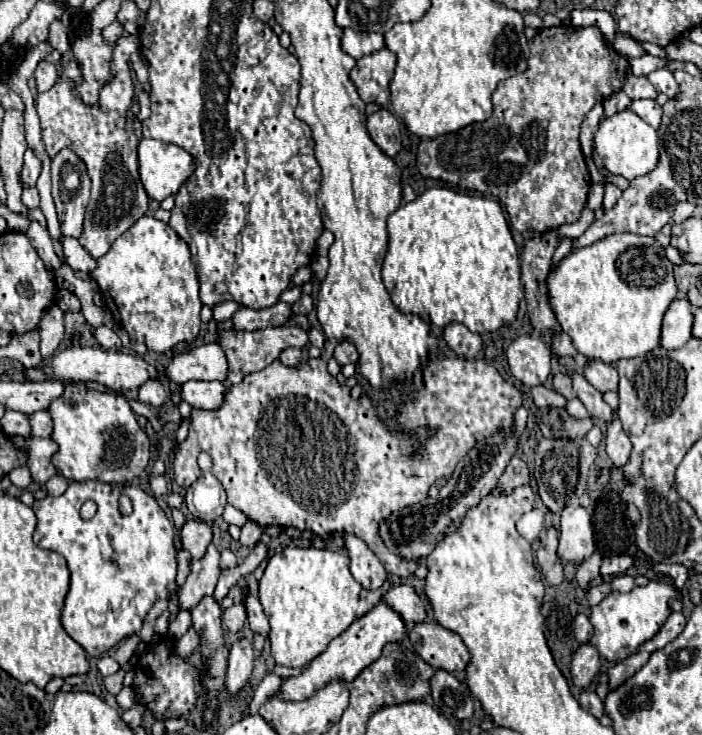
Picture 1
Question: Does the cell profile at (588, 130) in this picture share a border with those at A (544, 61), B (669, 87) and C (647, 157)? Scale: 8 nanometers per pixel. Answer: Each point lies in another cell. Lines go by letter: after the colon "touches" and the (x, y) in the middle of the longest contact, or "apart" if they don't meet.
A: touches (580, 126)
B: apart
C: touches (595, 133)

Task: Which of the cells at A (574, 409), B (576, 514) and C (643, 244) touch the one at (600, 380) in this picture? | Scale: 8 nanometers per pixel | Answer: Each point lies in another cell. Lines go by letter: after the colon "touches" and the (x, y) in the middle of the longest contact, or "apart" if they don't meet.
A: apart
B: apart
C: touches (601, 360)

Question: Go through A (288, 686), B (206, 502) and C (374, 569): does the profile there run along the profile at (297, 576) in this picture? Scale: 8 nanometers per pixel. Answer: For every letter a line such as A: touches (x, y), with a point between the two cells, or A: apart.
A: touches (342, 632)
B: apart
C: touches (356, 579)

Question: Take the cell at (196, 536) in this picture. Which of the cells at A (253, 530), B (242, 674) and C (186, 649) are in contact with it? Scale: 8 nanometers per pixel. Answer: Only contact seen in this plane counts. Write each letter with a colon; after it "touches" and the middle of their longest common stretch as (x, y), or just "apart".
A: apart
B: apart
C: apart

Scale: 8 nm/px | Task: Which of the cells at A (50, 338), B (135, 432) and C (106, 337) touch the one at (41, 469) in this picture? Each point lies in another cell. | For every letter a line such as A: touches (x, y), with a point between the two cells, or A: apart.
A: apart
B: touches (54, 454)
C: apart

